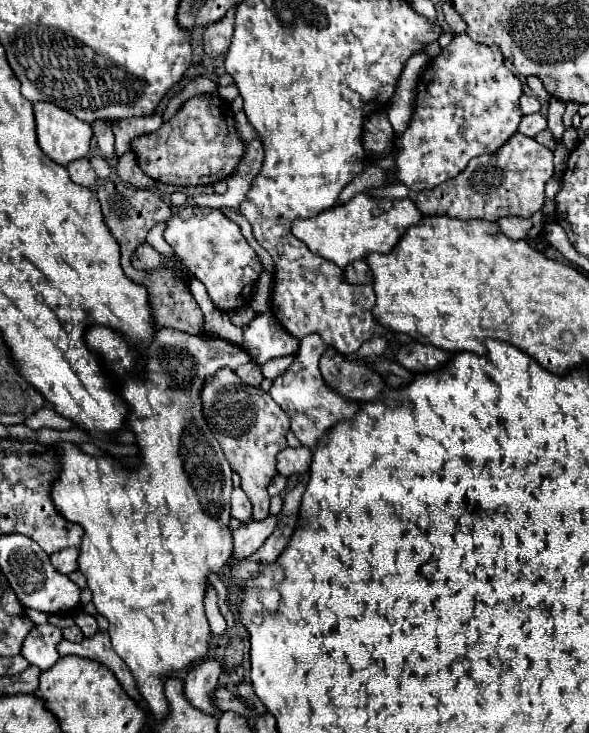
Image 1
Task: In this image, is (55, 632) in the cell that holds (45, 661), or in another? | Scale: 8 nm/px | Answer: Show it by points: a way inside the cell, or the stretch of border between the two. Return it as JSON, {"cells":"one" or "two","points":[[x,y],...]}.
{"cells":"one","points":[[54,639]]}

